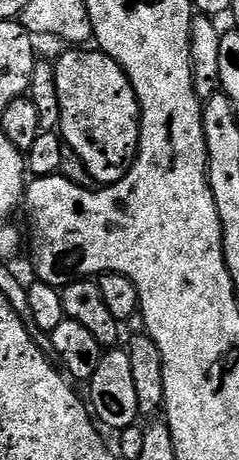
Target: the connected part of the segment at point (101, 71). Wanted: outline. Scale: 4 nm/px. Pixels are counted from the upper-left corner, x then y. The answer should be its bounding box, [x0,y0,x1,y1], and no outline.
[55,49,141,185]

